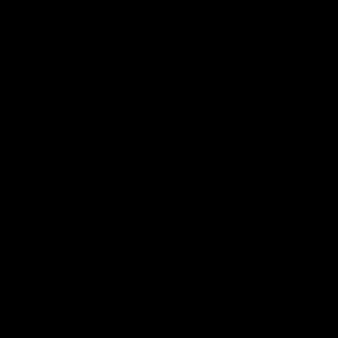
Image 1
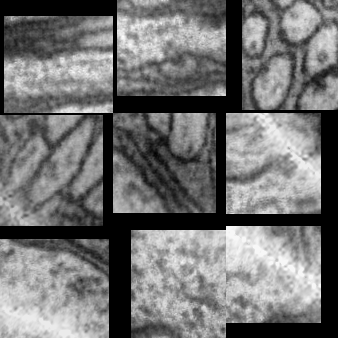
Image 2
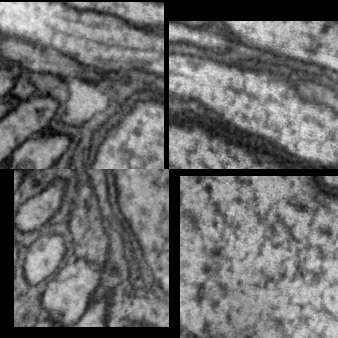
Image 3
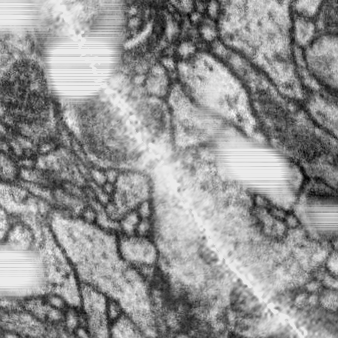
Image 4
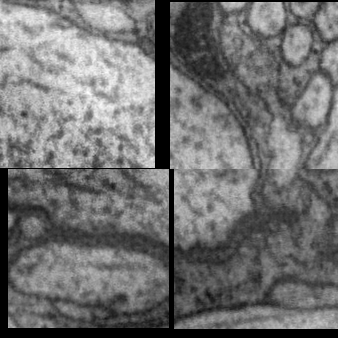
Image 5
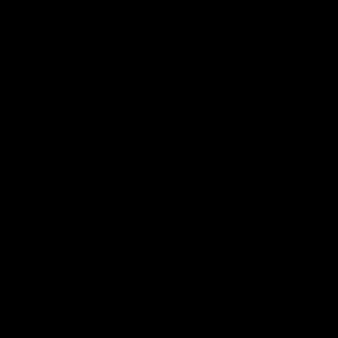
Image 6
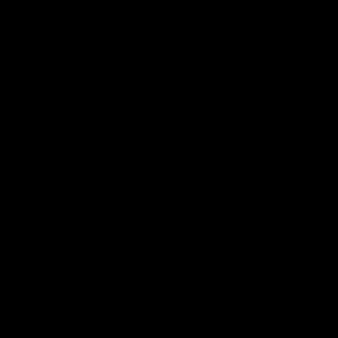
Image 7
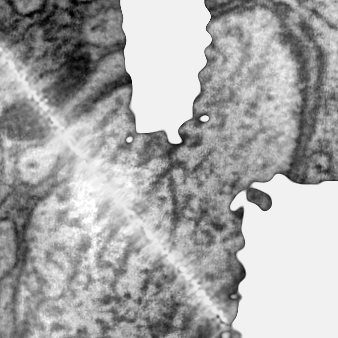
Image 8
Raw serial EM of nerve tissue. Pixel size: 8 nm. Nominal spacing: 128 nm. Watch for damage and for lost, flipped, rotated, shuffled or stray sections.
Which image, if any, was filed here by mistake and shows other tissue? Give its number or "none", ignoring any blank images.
4

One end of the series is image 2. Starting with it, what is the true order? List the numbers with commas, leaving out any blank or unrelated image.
2, 3, 5, 8

